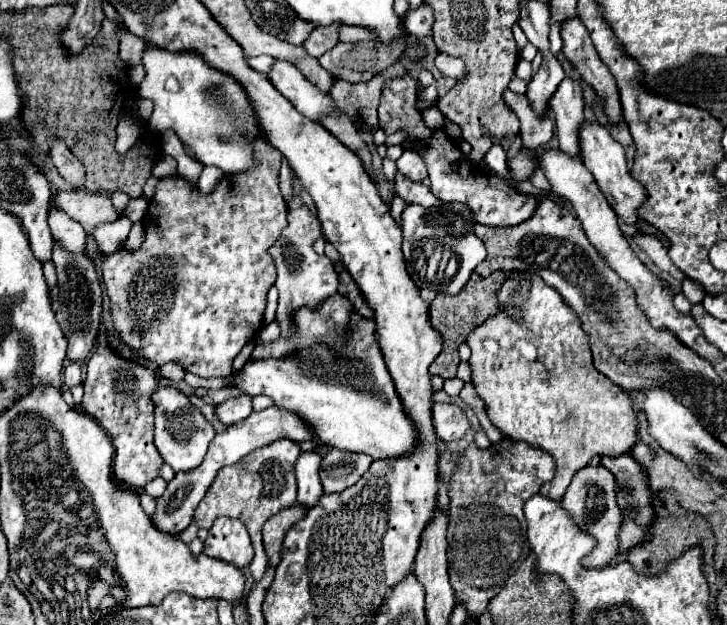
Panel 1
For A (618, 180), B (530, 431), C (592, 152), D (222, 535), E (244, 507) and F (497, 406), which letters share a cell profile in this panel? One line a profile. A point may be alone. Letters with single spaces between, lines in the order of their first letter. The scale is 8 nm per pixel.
A C
B F
D
E

